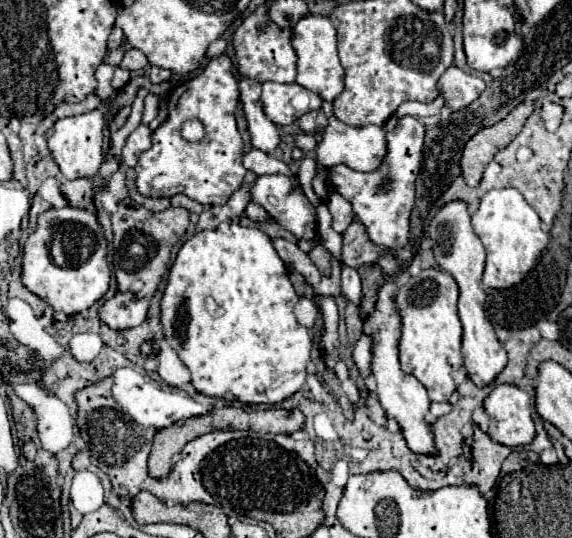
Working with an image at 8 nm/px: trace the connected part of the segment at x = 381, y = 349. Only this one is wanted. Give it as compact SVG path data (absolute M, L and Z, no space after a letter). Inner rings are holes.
M382 256L378 260L378 264L384 268L384 272L388 272L388 276L392 276L392 280L386 280L384 286L378 292L378 302L374 312L364 320L364 332L372 336L374 348L372 348L372 374L376 378L376 386L378 386L378 400L386 412L388 418L394 418L398 428L402 430L406 444L412 452L416 454L434 454L436 452L436 444L434 444L434 434L430 430L430 424L426 420L428 408L430 408L430 400L428 394L424 392L424 386L414 378L408 376L400 370L400 362L398 362L398 338L400 338L400 318L396 314L396 306L394 306L394 292L396 292L396 274L398 274L398 266L400 262L394 256Z

